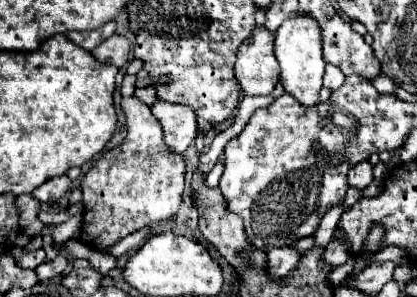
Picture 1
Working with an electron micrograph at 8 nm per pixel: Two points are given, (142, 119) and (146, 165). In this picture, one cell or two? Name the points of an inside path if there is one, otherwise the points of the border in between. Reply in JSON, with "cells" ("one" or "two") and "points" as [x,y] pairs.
{"cells":"one","points":[[144,142]]}

